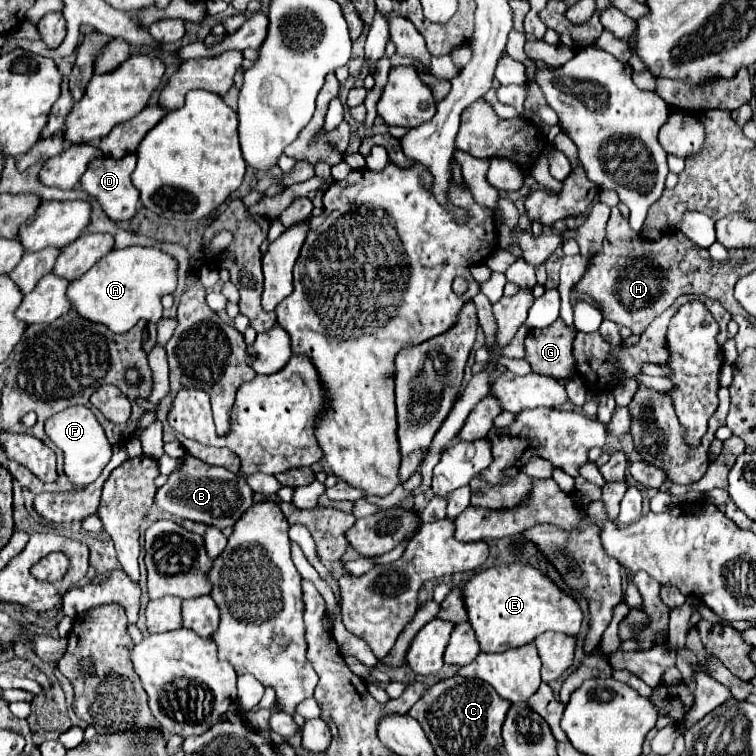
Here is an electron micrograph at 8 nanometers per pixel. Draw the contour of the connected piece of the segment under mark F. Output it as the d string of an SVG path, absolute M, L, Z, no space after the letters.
M85 405L68 407L47 419L44 428L49 439L65 453L65 475L75 485L89 485L101 475L103 467L111 459L113 445L107 441L101 425L97 423L95 415L89 408Z

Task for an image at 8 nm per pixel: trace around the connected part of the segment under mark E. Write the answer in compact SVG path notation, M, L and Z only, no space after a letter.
M495 565L475 573L461 587L469 623L483 653L501 653L533 643L545 631L577 635L581 629L581 609L549 577L529 565Z

